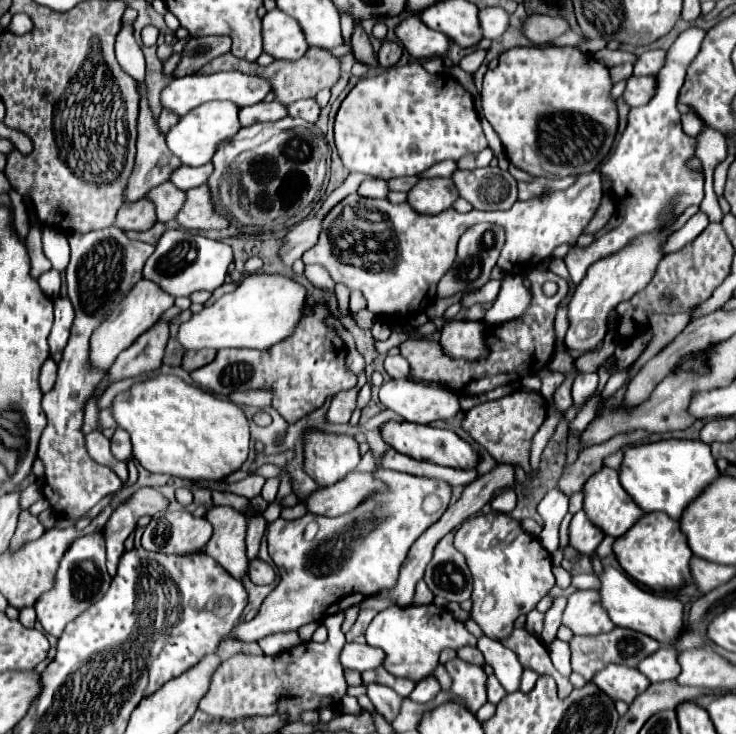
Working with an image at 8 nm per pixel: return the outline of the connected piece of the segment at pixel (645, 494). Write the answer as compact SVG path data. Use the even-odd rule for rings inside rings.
M658 440L624 450L620 466L620 484L644 512L666 512L678 520L684 508L714 480L718 478L716 462L710 446L700 440Z

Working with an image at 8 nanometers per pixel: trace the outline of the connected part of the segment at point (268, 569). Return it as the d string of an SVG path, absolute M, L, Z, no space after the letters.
M260 558L256 560L250 560L250 566L248 566L248 578L254 582L254 584L270 584L274 580L274 570L270 564L262 562Z

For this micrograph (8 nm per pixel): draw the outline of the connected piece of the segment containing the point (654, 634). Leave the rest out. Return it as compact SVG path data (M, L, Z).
M612 566L604 568L600 582L602 582L602 588L600 588L602 606L608 610L612 622L616 626L642 632L642 634L654 638L656 642L660 642L664 646L676 646L678 644L678 634L682 634L682 626L684 626L684 606L678 598L658 596L654 592L642 590L626 574L622 574L620 570L616 570Z

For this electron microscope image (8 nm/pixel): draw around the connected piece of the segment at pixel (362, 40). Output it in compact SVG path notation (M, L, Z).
M356 26L354 28L354 36L352 36L352 54L356 60L368 64L368 66L378 66L378 60L376 60L376 54L372 50L372 44L370 44L370 38L368 34Z

